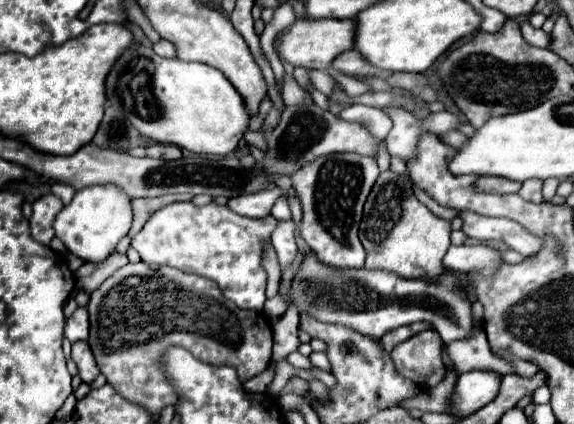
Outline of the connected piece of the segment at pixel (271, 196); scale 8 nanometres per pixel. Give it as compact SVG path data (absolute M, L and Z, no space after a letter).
M271 187L267 191L259 191L259 193L251 193L251 195L239 195L227 201L227 207L239 215L247 215L247 217L267 217L271 213L273 203L277 201L277 197L283 195L283 189L279 187Z

